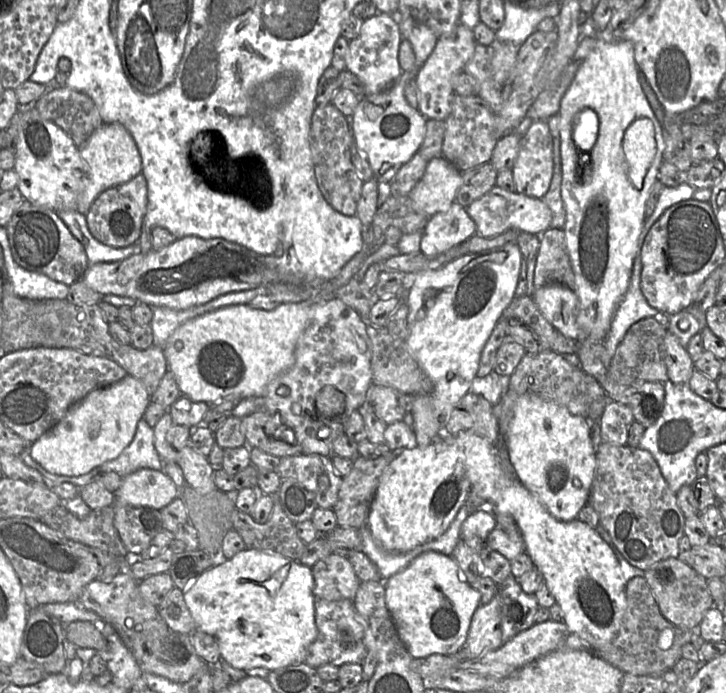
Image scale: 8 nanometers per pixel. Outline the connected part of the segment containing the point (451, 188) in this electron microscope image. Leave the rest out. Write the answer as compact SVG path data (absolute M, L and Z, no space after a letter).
M442 156L428 161L423 176L408 195L414 209L428 217L447 211L461 186L461 173Z

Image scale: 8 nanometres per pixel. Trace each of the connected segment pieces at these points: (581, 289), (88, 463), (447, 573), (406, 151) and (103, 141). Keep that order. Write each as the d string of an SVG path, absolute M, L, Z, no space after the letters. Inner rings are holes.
M607 29L600 32L596 37L599 37L598 43L590 54L581 63L572 83L565 92L560 102L559 116L560 116L560 155L561 155L561 197L566 213L565 225L563 231L565 233L565 242L567 252L570 258L572 270L574 273L574 293L578 298L578 313L577 323L582 331L582 341L577 343L592 343L598 344L603 342L609 334L612 320L615 311L622 301L630 284L632 275L633 262L638 251L638 239L643 230L646 216L645 207L649 198L651 189L658 179L658 171L664 159L665 140L663 128L655 116L639 82L639 67L634 57L634 45L629 40L616 39L616 32L611 32ZM585 109L593 110L598 119L598 134L595 142L589 151L581 151L574 140L574 130L579 120L580 113ZM581 152L588 152L590 154L590 167L583 172L579 172L578 163Z
M127 374L119 382L95 389L72 404L65 416L29 447L31 457L52 474L84 475L118 457L132 442L150 402L151 396L141 381Z
M427 551L385 581L385 601L407 652L413 658L422 658L433 654L450 655L463 647L472 616L480 605L480 593L468 584L451 556Z
M418 70L402 72L399 80L388 90L361 98L361 101L351 116L353 143L366 157L373 171L373 176L380 182L390 183L399 168L419 151L424 140L427 119L418 109L414 109L408 104L404 95L405 84L411 79L415 79L417 72Z
M104 123L84 145L78 147L87 165L87 183L78 199L77 211L88 213L94 200L108 188L126 183L142 172L142 160L138 147L129 131L119 123Z

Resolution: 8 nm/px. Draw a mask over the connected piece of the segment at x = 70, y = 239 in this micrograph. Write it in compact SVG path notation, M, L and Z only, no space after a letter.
M24 199L11 217L6 229L13 258L24 269L44 274L68 286L82 279L89 266L85 249L56 211L35 205Z

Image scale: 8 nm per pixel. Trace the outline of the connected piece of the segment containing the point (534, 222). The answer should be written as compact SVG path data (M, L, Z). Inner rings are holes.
M498 186L491 188L465 209L476 225L476 234L485 238L494 237L507 230L540 235L551 228L552 213L543 199L508 192Z

